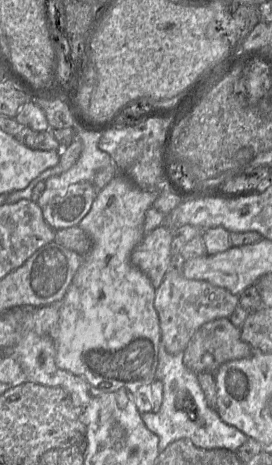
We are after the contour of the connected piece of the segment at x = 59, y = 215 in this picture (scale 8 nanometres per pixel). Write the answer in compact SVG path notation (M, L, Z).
M91 182L72 184L63 195L55 197L42 208L42 215L47 224L54 230L78 226L90 211L98 191Z

